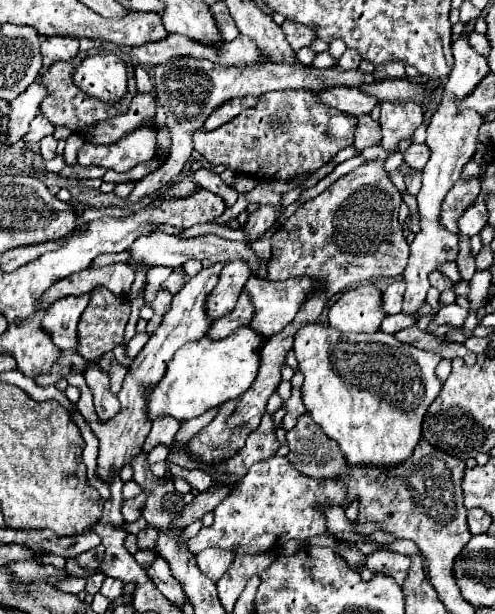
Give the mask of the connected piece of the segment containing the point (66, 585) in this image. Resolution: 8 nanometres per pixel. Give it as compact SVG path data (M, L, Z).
M75 577L75 579L67 579L61 585L55 585L57 589L65 591L65 593L81 593L85 591L85 579L83 577Z

